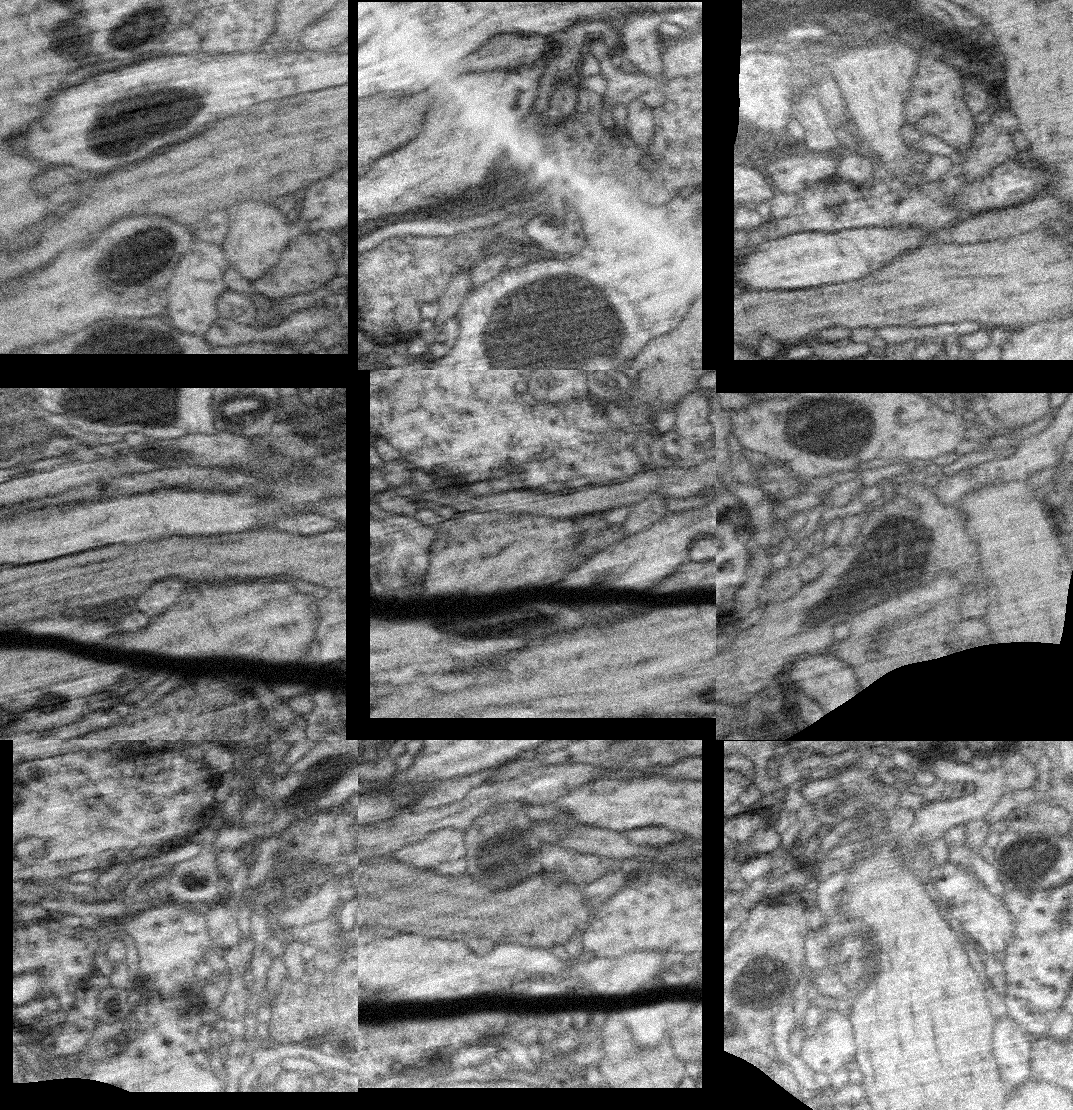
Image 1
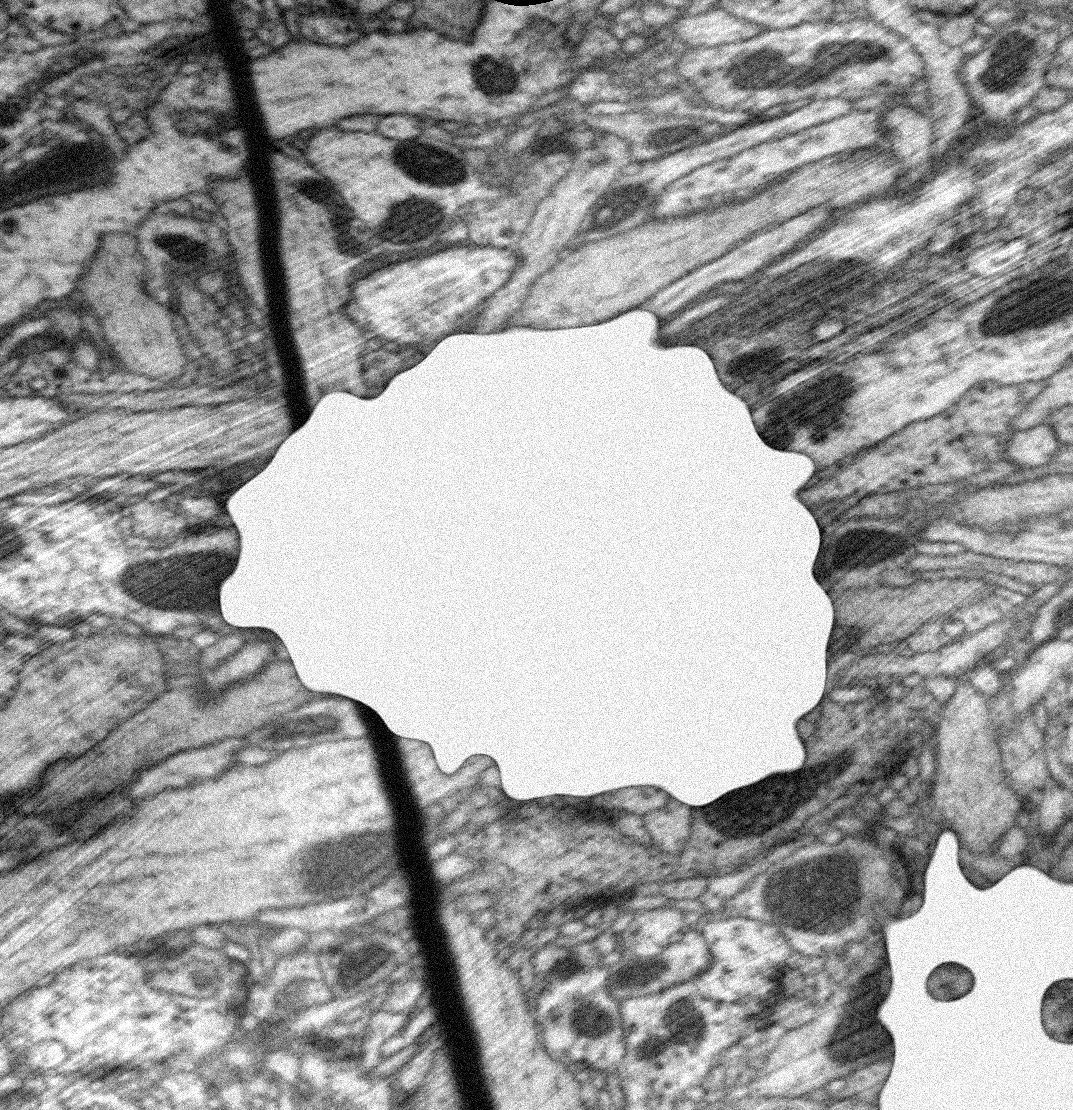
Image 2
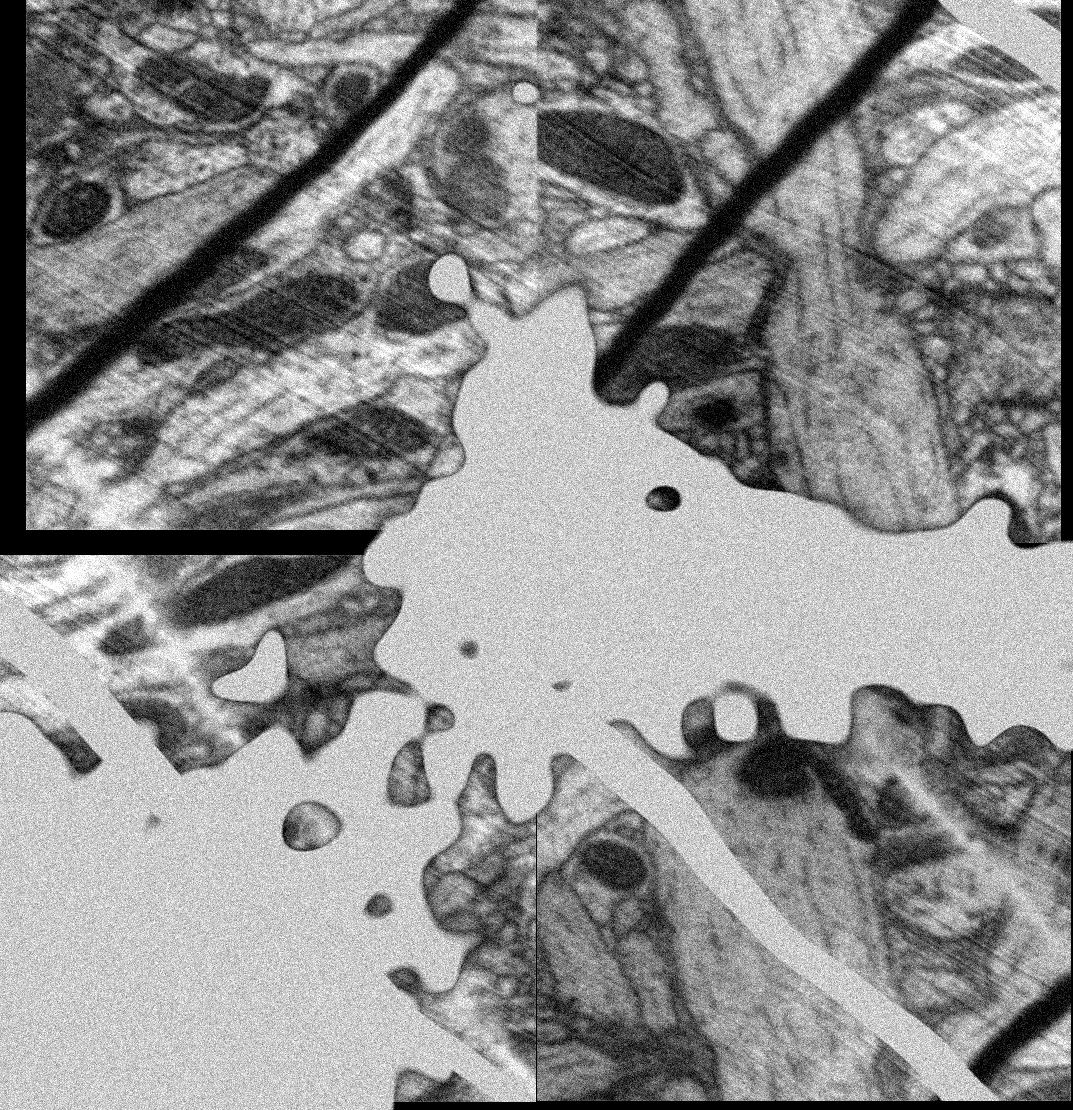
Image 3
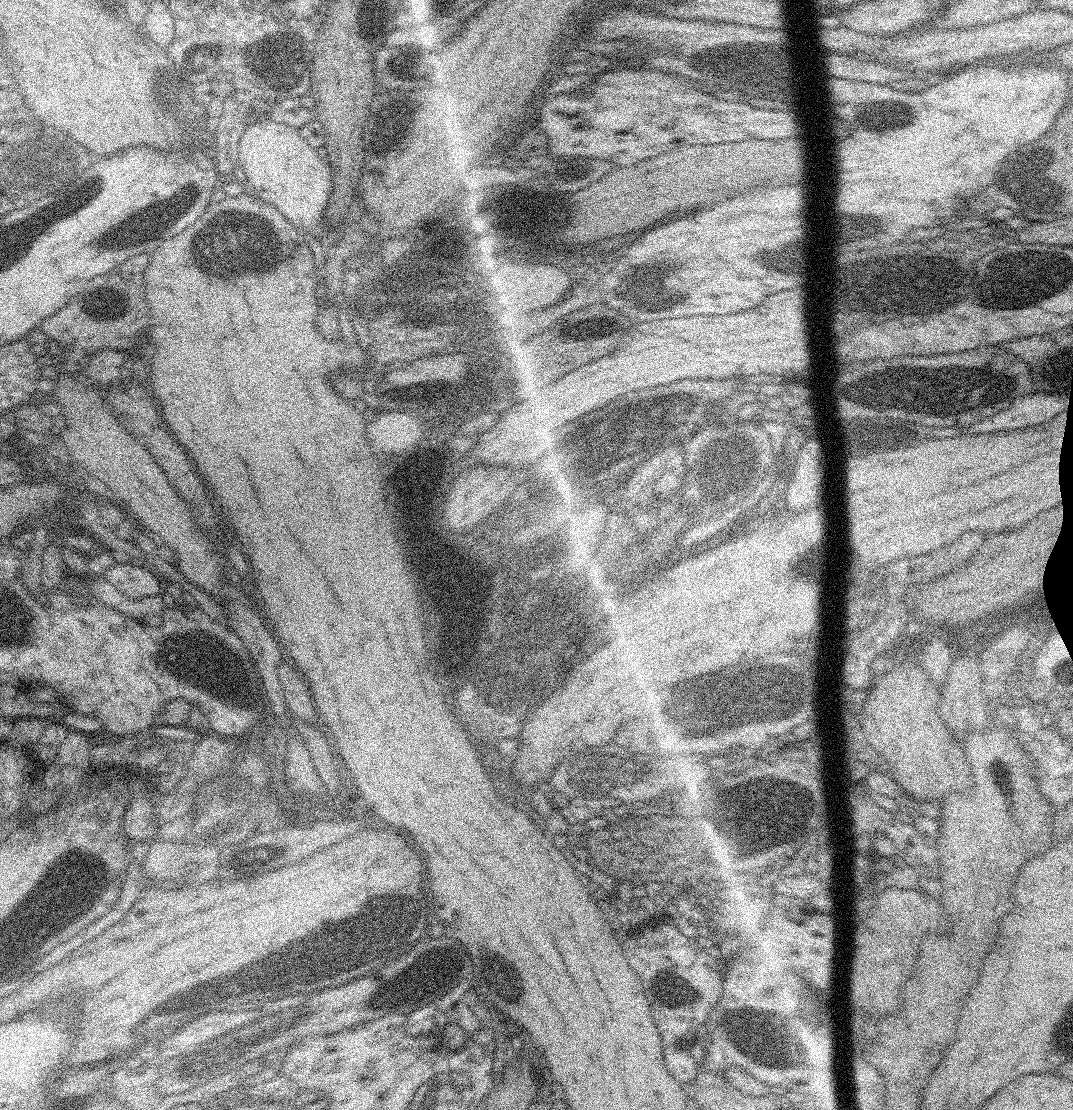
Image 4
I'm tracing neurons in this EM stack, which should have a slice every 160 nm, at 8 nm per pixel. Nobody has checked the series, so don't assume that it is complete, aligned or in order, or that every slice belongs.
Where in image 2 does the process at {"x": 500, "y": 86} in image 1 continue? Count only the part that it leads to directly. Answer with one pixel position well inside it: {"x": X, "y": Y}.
{"x": 750, "y": 256}

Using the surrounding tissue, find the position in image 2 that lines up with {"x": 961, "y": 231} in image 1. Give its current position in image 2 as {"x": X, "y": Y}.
{"x": 201, "y": 390}

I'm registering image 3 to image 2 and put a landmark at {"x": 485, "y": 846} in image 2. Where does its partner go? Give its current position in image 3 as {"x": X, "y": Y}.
{"x": 928, "y": 329}

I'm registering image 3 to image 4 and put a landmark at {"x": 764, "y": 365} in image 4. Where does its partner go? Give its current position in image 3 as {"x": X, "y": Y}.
{"x": 91, "y": 419}

